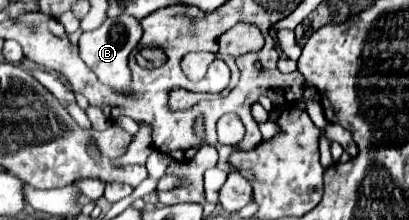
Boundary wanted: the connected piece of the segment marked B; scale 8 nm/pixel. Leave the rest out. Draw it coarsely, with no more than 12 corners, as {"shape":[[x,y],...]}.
{"shape":[[107,18],[83,32],[83,62],[115,90],[131,86],[137,18]]}

